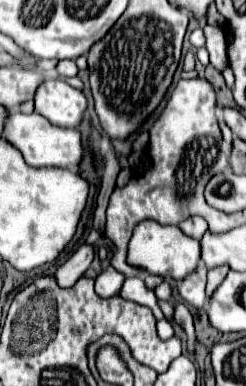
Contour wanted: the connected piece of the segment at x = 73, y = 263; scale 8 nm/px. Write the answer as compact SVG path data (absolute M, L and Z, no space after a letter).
M81 245L57 271L55 271L55 279L59 287L73 287L73 283L77 283L79 277L83 277L83 273L87 271L87 267L93 261L93 247L91 245Z

